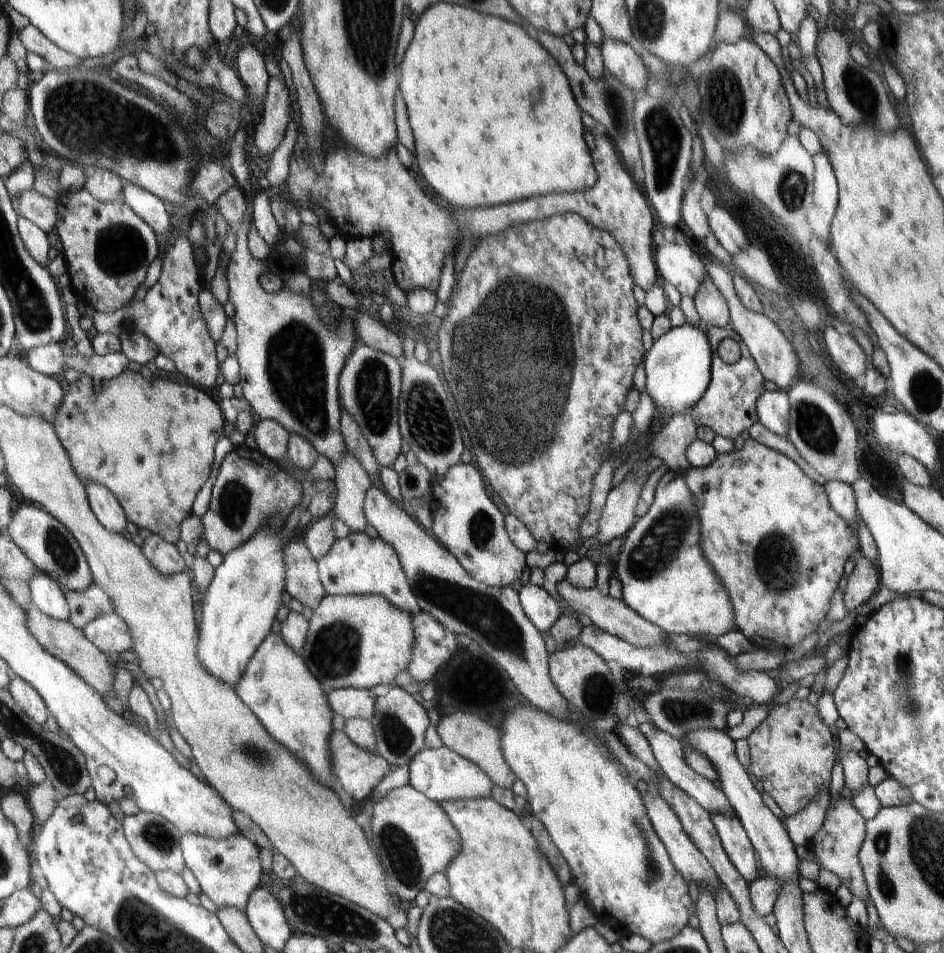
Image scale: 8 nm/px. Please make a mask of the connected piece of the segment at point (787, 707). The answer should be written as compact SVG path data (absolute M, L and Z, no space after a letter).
M788 699L786 702L771 706L766 719L753 730L747 738L750 745L750 770L752 776L762 782L762 788L774 799L786 816L802 812L820 792L820 788L829 788L831 772L837 761L836 736L826 724L822 724L817 708L807 699Z

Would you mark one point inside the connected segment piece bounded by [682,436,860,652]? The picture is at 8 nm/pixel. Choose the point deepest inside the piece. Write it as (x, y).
(786, 547)

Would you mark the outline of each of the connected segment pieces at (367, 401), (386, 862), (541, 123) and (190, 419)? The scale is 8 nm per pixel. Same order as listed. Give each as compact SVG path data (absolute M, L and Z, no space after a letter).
M363 343L349 354L339 374L341 410L352 414L380 467L392 467L401 453L403 438L399 429L398 402L402 382L401 363Z
M409 784L391 789L384 798L375 801L372 806L370 842L379 855L392 891L402 901L414 900L418 892L425 890L425 880L433 874L445 872L448 864L462 852L462 838L448 820L442 806Z
M438 1L438 4L426 8L420 14L420 18L415 18L415 20L418 20L416 34L406 50L404 64L400 66L402 78L406 78L406 82L401 80L399 88L406 103L406 112L415 142L415 158L420 167L420 174L439 196L445 198L446 202L452 204L453 207L471 209L518 202L532 198L532 196L546 196L546 194L554 194L554 192L569 193L592 190L597 181L597 172L592 162L591 150L584 141L584 126L582 126L580 118L582 112L578 108L568 78L555 59L538 42L528 38L528 34L512 22L506 22L506 20L494 18L494 16L482 16L470 8L447 2Z
M127 369L116 376L116 378L102 380L102 391L100 394L94 392L94 380L90 376L82 373L78 381L70 385L70 392L64 393L62 398L62 404L60 408L56 410L54 414L54 430L68 454L68 458L72 464L72 468L78 476L78 480L84 484L90 484L90 482L98 482L102 486L106 486L108 490L114 494L115 500L119 502L120 506L124 509L126 518L136 524L140 528L146 528L150 530L152 534L160 535L160 538L164 538L166 542L177 545L176 542L181 540L180 538L180 524L184 520L185 516L190 516L192 513L192 507L198 492L202 488L202 485L208 480L210 472L212 472L212 465L215 457L215 446L223 436L224 428L224 416L220 406L212 397L206 392L196 388L194 385L188 383L178 383L170 379L155 379L152 382L144 382L142 374L140 372L134 372L134 370Z

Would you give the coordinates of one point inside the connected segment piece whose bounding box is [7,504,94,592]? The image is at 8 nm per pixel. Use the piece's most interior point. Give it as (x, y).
(52, 548)

